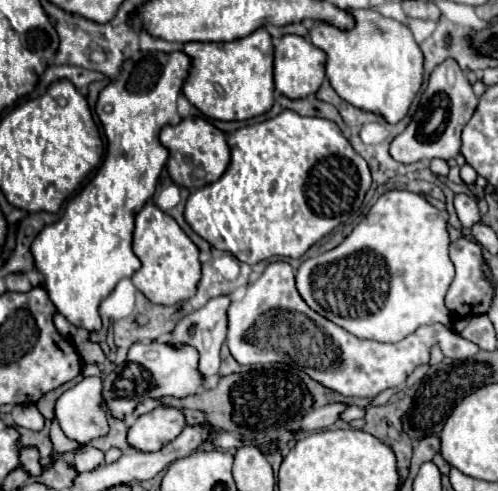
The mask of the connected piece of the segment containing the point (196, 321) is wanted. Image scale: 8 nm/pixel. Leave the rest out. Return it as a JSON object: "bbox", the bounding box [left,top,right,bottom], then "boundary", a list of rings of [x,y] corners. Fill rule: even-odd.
{"bbox":[169,294,231,378],"boundary":[[[227,294],[211,298],[203,308],[185,316],[169,340],[175,344],[191,344],[199,350],[199,370],[205,378],[219,370],[219,348],[227,338],[229,304],[231,298]]]}

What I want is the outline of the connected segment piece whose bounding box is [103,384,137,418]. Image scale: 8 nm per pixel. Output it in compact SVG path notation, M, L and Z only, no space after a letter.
M113 384L105 386L103 396L105 396L105 408L109 408L111 414L117 416L117 418L127 418L137 404L137 398L123 398L123 400L115 398L113 396Z

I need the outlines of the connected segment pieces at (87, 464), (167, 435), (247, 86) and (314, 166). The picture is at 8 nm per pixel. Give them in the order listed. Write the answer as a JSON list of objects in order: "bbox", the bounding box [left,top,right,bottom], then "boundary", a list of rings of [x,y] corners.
[{"bbox":[73,446,105,472],"boundary":[[[83,446],[75,452],[73,458],[73,466],[77,472],[91,472],[95,468],[99,468],[105,460],[105,452],[93,448],[93,446]]]},{"bbox":[127,406,187,452],"boundary":[[[157,406],[155,410],[139,416],[131,426],[127,440],[141,452],[157,452],[175,440],[187,426],[183,410],[173,406]]]},{"bbox":[183,28,274,120],"boundary":[[[265,28],[231,42],[189,42],[183,52],[191,56],[191,72],[183,84],[185,98],[211,120],[247,120],[267,112],[274,104],[274,47]]]},{"bbox":[185,110,371,266],"boundary":[[[283,110],[271,120],[231,132],[227,144],[231,148],[229,168],[217,182],[189,194],[185,220],[213,248],[229,252],[251,266],[271,256],[301,258],[315,242],[359,210],[371,186],[367,162],[351,148],[339,126],[325,118],[307,118],[293,110]]]}]

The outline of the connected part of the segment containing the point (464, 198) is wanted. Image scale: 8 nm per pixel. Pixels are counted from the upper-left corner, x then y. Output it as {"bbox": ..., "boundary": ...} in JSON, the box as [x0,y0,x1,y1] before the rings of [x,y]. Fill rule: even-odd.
{"bbox":[455,194,481,228],"boundary":[[[457,194],[455,196],[455,210],[457,210],[457,216],[459,216],[461,224],[467,226],[467,228],[471,228],[475,222],[481,220],[477,202],[467,194]]]}

